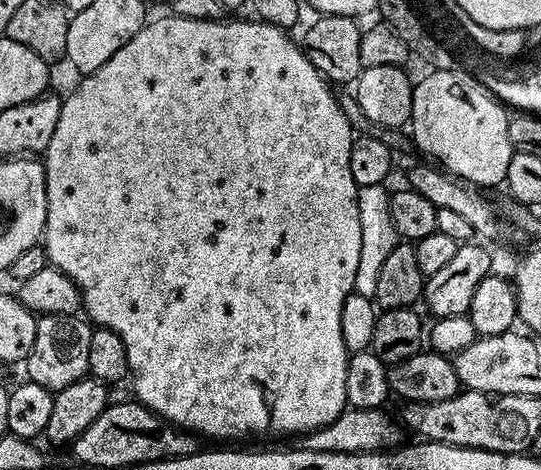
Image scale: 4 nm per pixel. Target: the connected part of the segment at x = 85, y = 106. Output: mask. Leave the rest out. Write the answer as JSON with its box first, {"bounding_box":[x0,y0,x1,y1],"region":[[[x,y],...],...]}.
{"bounding_box":[41,16,360,444],"region":[[[165,16],[165,17],[166,17],[166,18],[158,18],[158,19],[156,19],[156,20],[155,20],[155,22],[154,22],[154,19],[153,19],[153,20],[150,20],[150,21],[147,21],[147,23],[146,23],[146,25],[145,25],[145,26],[143,26],[143,28],[142,28],[142,30],[141,30],[141,31],[140,31],[140,32],[136,32],[136,36],[132,36],[132,40],[128,40],[128,44],[124,44],[124,48],[120,48],[120,52],[116,52],[116,56],[112,56],[112,60],[108,60],[108,64],[104,64],[104,65],[103,65],[103,66],[101,66],[101,67],[100,67],[100,69],[99,69],[99,70],[97,70],[97,71],[96,71],[96,72],[92,72],[92,73],[91,73],[91,74],[88,74],[88,75],[85,75],[85,77],[83,77],[83,78],[82,78],[82,79],[81,79],[81,81],[82,81],[82,83],[80,83],[80,84],[79,84],[79,86],[78,86],[78,87],[76,87],[76,88],[75,88],[75,90],[74,90],[74,91],[72,91],[72,92],[71,92],[71,94],[70,94],[70,95],[68,95],[68,96],[67,96],[67,95],[65,95],[65,97],[63,97],[63,98],[62,98],[62,107],[61,107],[61,108],[60,108],[60,121],[59,121],[59,122],[57,122],[57,123],[56,123],[56,132],[52,132],[52,140],[48,140],[48,148],[47,148],[47,149],[46,149],[46,150],[45,150],[45,152],[44,152],[44,165],[45,165],[45,168],[46,168],[46,196],[47,196],[47,200],[48,200],[48,214],[47,214],[47,216],[46,216],[46,227],[45,227],[45,228],[44,228],[44,232],[43,232],[43,233],[42,233],[42,241],[41,241],[41,245],[43,245],[43,246],[45,246],[45,247],[46,247],[46,260],[47,260],[47,263],[49,263],[49,265],[52,265],[52,266],[55,266],[55,268],[56,268],[56,269],[57,269],[57,270],[59,270],[59,271],[60,271],[60,272],[64,272],[64,276],[68,276],[68,277],[69,277],[69,278],[70,278],[70,279],[71,279],[71,280],[72,280],[72,281],[73,281],[73,282],[74,282],[74,283],[76,283],[76,284],[77,284],[77,286],[78,286],[78,291],[80,291],[80,292],[81,292],[81,293],[82,293],[82,310],[83,310],[83,311],[84,311],[84,314],[85,314],[85,317],[86,317],[86,318],[87,318],[87,319],[89,319],[89,321],[90,321],[90,322],[91,322],[91,323],[93,323],[93,325],[94,325],[94,326],[95,326],[95,327],[98,327],[98,328],[105,328],[105,329],[108,329],[108,330],[111,330],[111,331],[112,331],[112,332],[116,332],[116,336],[120,336],[120,340],[124,340],[124,348],[128,348],[128,368],[129,368],[129,369],[130,369],[130,372],[129,372],[129,377],[130,377],[130,378],[131,378],[131,379],[132,379],[132,385],[133,385],[133,388],[134,388],[134,398],[135,398],[135,399],[137,399],[137,401],[138,401],[138,402],[140,402],[140,403],[142,403],[142,405],[143,405],[143,406],[146,406],[146,407],[147,407],[147,408],[148,408],[148,409],[150,409],[150,410],[151,410],[151,412],[152,412],[152,413],[156,413],[156,414],[158,414],[158,415],[159,415],[159,417],[161,417],[161,418],[162,418],[162,419],[163,419],[163,421],[165,421],[165,422],[167,422],[167,423],[169,423],[169,424],[170,424],[170,425],[172,425],[172,426],[173,426],[173,427],[175,427],[175,428],[177,428],[177,429],[179,429],[179,430],[182,430],[182,431],[189,431],[189,432],[193,432],[193,433],[194,433],[194,434],[196,434],[196,435],[198,435],[198,436],[201,436],[201,437],[202,437],[202,438],[203,438],[203,439],[206,439],[206,440],[207,440],[207,438],[219,438],[219,440],[220,440],[220,441],[222,441],[222,442],[219,442],[219,443],[222,443],[222,444],[226,444],[226,443],[229,443],[229,442],[226,442],[226,441],[228,441],[228,440],[229,440],[229,438],[246,438],[246,437],[248,437],[248,436],[249,436],[249,434],[295,434],[295,436],[301,436],[301,435],[304,435],[304,434],[307,434],[307,433],[308,433],[308,432],[309,432],[309,430],[315,430],[315,429],[316,429],[316,428],[320,428],[320,427],[321,427],[321,426],[327,426],[327,425],[328,425],[328,424],[332,424],[332,420],[336,420],[336,416],[340,416],[340,415],[341,415],[341,414],[342,414],[342,412],[343,412],[343,410],[345,410],[345,409],[347,409],[347,405],[346,405],[346,393],[345,393],[345,392],[344,392],[344,376],[345,376],[345,375],[346,375],[346,359],[347,359],[347,357],[348,357],[348,351],[346,351],[346,349],[345,349],[345,348],[344,348],[344,336],[340,336],[340,312],[341,312],[341,310],[342,310],[342,309],[344,309],[344,300],[345,300],[345,299],[346,299],[346,298],[347,298],[347,296],[348,296],[348,295],[349,295],[349,294],[353,294],[353,293],[354,293],[354,285],[355,285],[355,284],[356,284],[356,268],[357,268],[357,267],[358,267],[358,265],[360,265],[360,208],[359,208],[359,207],[358,207],[358,188],[359,188],[359,187],[358,187],[358,186],[357,186],[357,185],[356,185],[356,184],[355,184],[355,183],[354,183],[354,181],[353,181],[353,180],[352,180],[352,172],[351,172],[351,171],[350,171],[350,169],[349,169],[349,168],[348,168],[348,152],[352,152],[352,144],[353,144],[353,143],[354,143],[354,139],[355,139],[355,137],[356,137],[356,134],[355,134],[355,131],[354,131],[354,130],[353,130],[353,129],[352,129],[352,127],[351,127],[351,124],[350,124],[350,122],[349,122],[349,120],[348,120],[348,119],[347,119],[347,118],[346,118],[346,117],[345,117],[345,116],[344,116],[344,112],[343,112],[343,111],[342,111],[342,104],[341,104],[341,101],[339,101],[339,99],[338,99],[338,98],[337,98],[337,97],[336,97],[336,98],[335,98],[335,99],[334,99],[334,94],[333,94],[333,92],[332,92],[332,91],[330,91],[330,90],[333,90],[333,89],[332,89],[332,86],[331,86],[331,83],[329,83],[329,82],[327,82],[327,81],[326,81],[326,79],[325,79],[325,78],[323,78],[323,76],[322,76],[322,74],[321,74],[321,72],[320,72],[320,71],[318,71],[318,70],[317,70],[317,68],[316,68],[316,67],[314,67],[314,65],[312,65],[312,63],[311,63],[311,62],[310,62],[310,61],[309,61],[309,60],[308,60],[308,56],[307,56],[307,55],[306,55],[306,51],[305,51],[305,50],[303,50],[303,49],[302,49],[302,47],[301,47],[301,45],[299,45],[299,43],[298,43],[298,42],[297,42],[297,41],[295,41],[295,39],[294,39],[294,42],[293,42],[293,40],[292,40],[292,39],[290,39],[290,38],[289,38],[289,36],[288,36],[288,35],[286,35],[286,34],[289,34],[289,33],[287,33],[287,31],[286,31],[286,30],[285,30],[285,29],[283,29],[283,27],[281,27],[281,26],[273,26],[273,25],[272,25],[272,24],[268,24],[268,23],[267,23],[267,22],[263,22],[263,21],[261,21],[261,20],[249,20],[249,21],[250,21],[250,22],[241,22],[241,20],[240,20],[240,19],[238,19],[238,18],[241,18],[241,17],[238,17],[238,16],[234,16],[234,17],[231,17],[231,18],[230,18],[230,19],[229,19],[229,20],[188,20],[188,19],[187,19],[187,18],[179,18],[179,17],[177,17],[177,16]]]}

